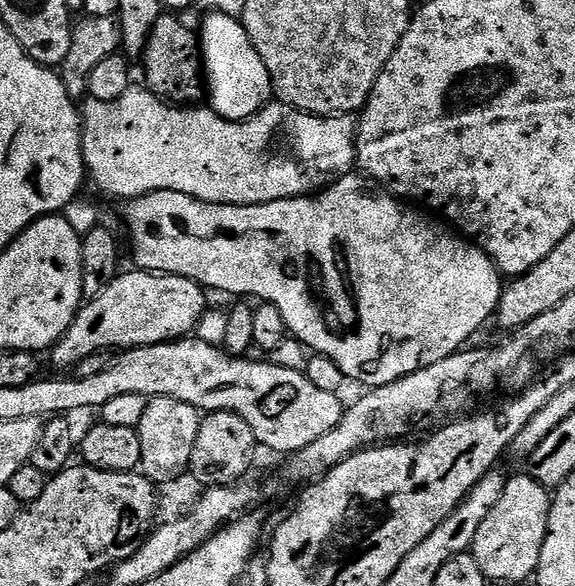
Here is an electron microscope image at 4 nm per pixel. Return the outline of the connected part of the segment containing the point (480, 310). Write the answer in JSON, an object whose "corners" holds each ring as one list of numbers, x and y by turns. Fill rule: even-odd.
{"corners":[[356,171,335,178,331,184,321,188,315,195,291,197,261,205,215,205,209,201,194,199,182,191,154,191,131,198,125,205,128,206,124,209,124,225,128,228,129,239,132,240,132,257,136,260,137,270,145,273,178,275,197,281,208,291,221,289,224,293,237,293,235,296,240,299,252,299,252,296,256,296,257,302,278,307,278,311,282,311,282,319,289,334,299,341,305,350,334,359,334,363,342,367,349,382,357,381,358,384,364,385,363,387,377,389,386,383,394,383,414,371,425,369,434,363,442,363,442,359,461,352,471,342,468,340,487,321,493,320,496,308,500,305,502,274,481,249,471,240,445,227,439,220,425,215,419,208,395,197,393,193,377,185,371,177,363,176]]}

